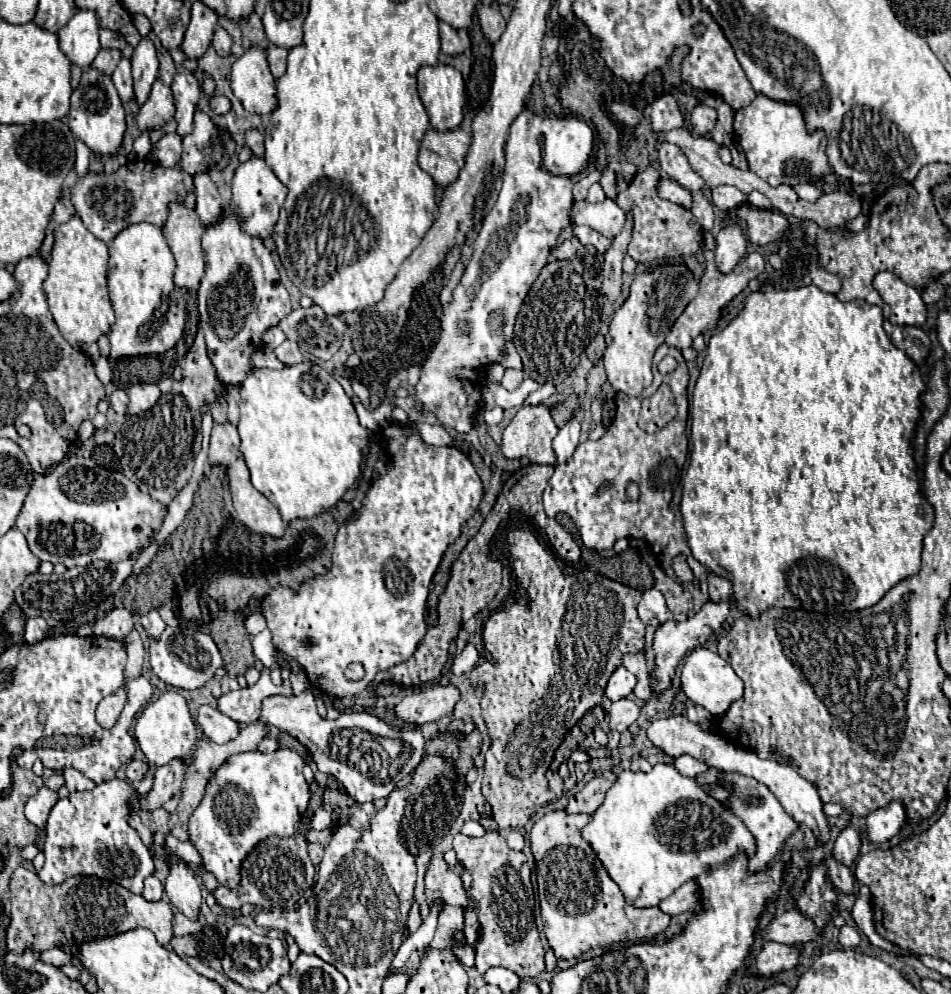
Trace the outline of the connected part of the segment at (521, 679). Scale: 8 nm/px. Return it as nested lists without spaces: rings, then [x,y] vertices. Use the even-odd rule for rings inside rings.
[[[511,530],[507,534],[507,542],[509,542],[509,552],[511,552],[511,558],[513,558],[513,572],[519,580],[519,584],[525,588],[527,592],[527,602],[521,604],[521,602],[507,602],[503,604],[499,610],[495,610],[485,626],[483,626],[483,644],[485,644],[485,650],[491,652],[493,656],[492,662],[486,662],[483,665],[477,666],[473,672],[471,672],[471,682],[479,682],[479,684],[485,684],[485,694],[483,694],[483,700],[481,700],[481,708],[483,708],[483,718],[487,722],[487,728],[493,736],[493,744],[487,752],[487,758],[485,758],[485,768],[483,768],[483,796],[485,800],[491,804],[491,810],[493,810],[493,820],[499,824],[499,828],[523,828],[545,804],[549,804],[551,800],[555,800],[555,792],[549,788],[547,784],[547,778],[545,778],[545,772],[553,760],[553,754],[555,750],[559,748],[559,744],[563,742],[565,734],[581,720],[581,716],[595,708],[601,698],[603,698],[603,692],[605,692],[605,686],[611,678],[611,674],[621,666],[621,658],[623,654],[627,652],[639,652],[643,650],[643,644],[645,644],[645,624],[641,622],[639,614],[637,614],[637,604],[641,600],[641,592],[635,590],[635,588],[629,588],[621,582],[615,582],[611,578],[605,578],[603,574],[597,574],[597,572],[591,572],[591,570],[583,570],[579,572],[575,578],[571,576],[563,576],[563,572],[559,570],[555,558],[551,552],[547,552],[539,540],[535,538],[533,532],[529,530]]]

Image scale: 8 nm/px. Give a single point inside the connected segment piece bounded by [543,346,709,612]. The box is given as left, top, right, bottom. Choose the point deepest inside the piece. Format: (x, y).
(624, 454)

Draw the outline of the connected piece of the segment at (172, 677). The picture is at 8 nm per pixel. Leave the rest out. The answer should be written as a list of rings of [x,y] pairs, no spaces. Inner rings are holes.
[[[167,626],[159,638],[149,640],[149,662],[159,680],[183,690],[197,690],[205,686],[209,680],[213,680],[215,672],[223,668],[223,658],[213,638],[207,632],[183,626]]]

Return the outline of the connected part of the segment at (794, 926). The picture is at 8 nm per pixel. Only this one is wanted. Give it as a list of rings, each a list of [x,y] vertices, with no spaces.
[[[791,908],[791,910],[785,910],[781,916],[773,918],[771,924],[765,928],[765,934],[767,934],[767,940],[793,946],[793,944],[817,940],[821,936],[821,930],[815,926],[811,918]]]

